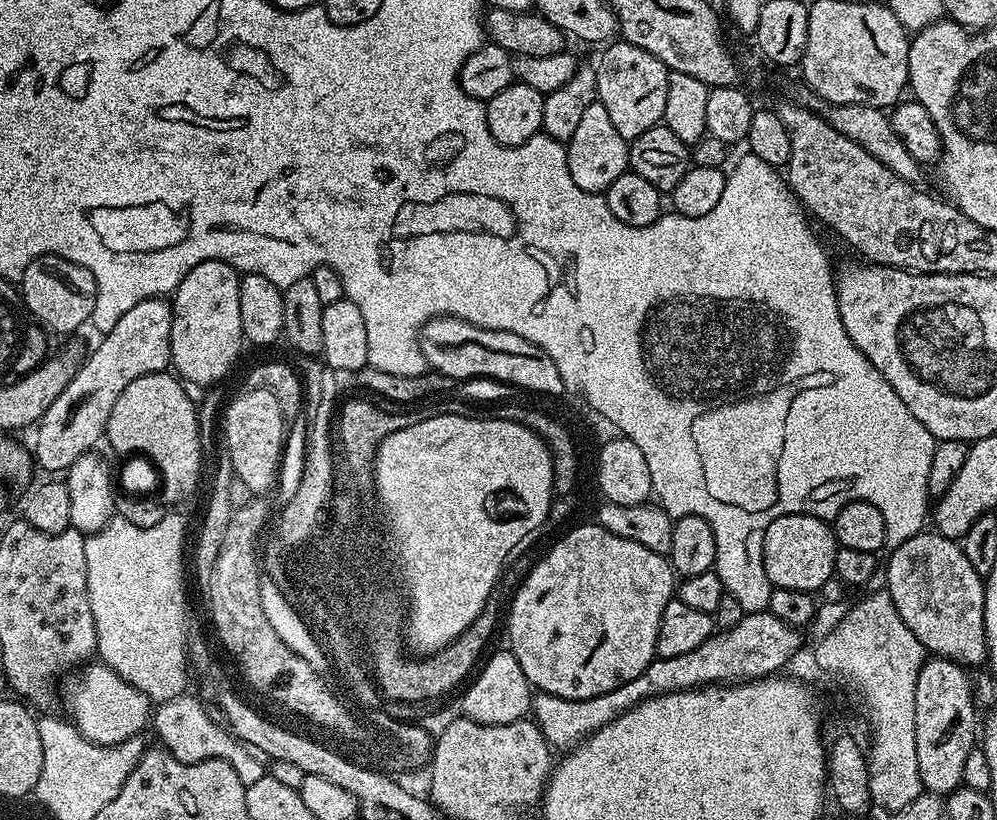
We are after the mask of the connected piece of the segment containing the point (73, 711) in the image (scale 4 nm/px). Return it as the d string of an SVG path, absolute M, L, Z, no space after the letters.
M89 662L76 674L76 680L68 688L68 712L71 723L76 729L95 744L121 744L131 738L139 736L150 724L150 701L146 694L142 694L130 682L126 682L121 676L103 662Z

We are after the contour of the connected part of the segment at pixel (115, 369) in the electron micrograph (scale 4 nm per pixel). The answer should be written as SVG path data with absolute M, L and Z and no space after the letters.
M155 296L146 302L138 302L131 310L126 310L114 326L99 337L100 345L92 352L89 360L85 359L76 376L70 378L70 386L50 402L50 410L46 410L44 417L40 419L36 432L36 448L34 447L34 460L48 471L48 474L64 474L74 462L82 455L93 451L99 440L105 439L108 423L110 422L110 410L114 410L114 402L118 402L118 394L134 382L134 378L142 378L146 374L163 372L172 362L172 302L163 296Z

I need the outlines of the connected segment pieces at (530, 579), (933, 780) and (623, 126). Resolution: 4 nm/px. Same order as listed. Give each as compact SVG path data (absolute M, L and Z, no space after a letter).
M591 522L591 524L580 524L577 528L572 528L536 565L532 568L532 573L524 580L524 585L519 585L515 591L520 598L511 597L516 604L515 612L512 616L512 636L507 639L509 645L516 648L520 659L518 663L526 674L529 684L533 689L541 692L549 692L558 698L564 699L597 699L602 698L607 692L623 689L626 682L638 678L646 666L650 666L653 660L657 659L656 639L658 630L662 622L662 610L666 610L666 602L674 598L674 589L677 587L678 580L674 575L674 569L663 555L655 553L654 550L644 550L646 546L639 545L638 542L628 541L626 538L618 537L612 534L610 530L604 529L600 523Z
M928 658L920 665L914 694L914 742L918 750L918 774L924 791L933 796L947 797L963 785L962 766L966 766L966 757L978 744L978 720L976 724L977 701L974 699L974 684L963 667L954 660Z
M612 42L604 50L600 61L595 61L594 64L596 98L599 104L606 106L606 114L610 114L618 134L622 134L624 140L631 142L663 121L670 70L658 58L654 58L654 54L633 44Z

